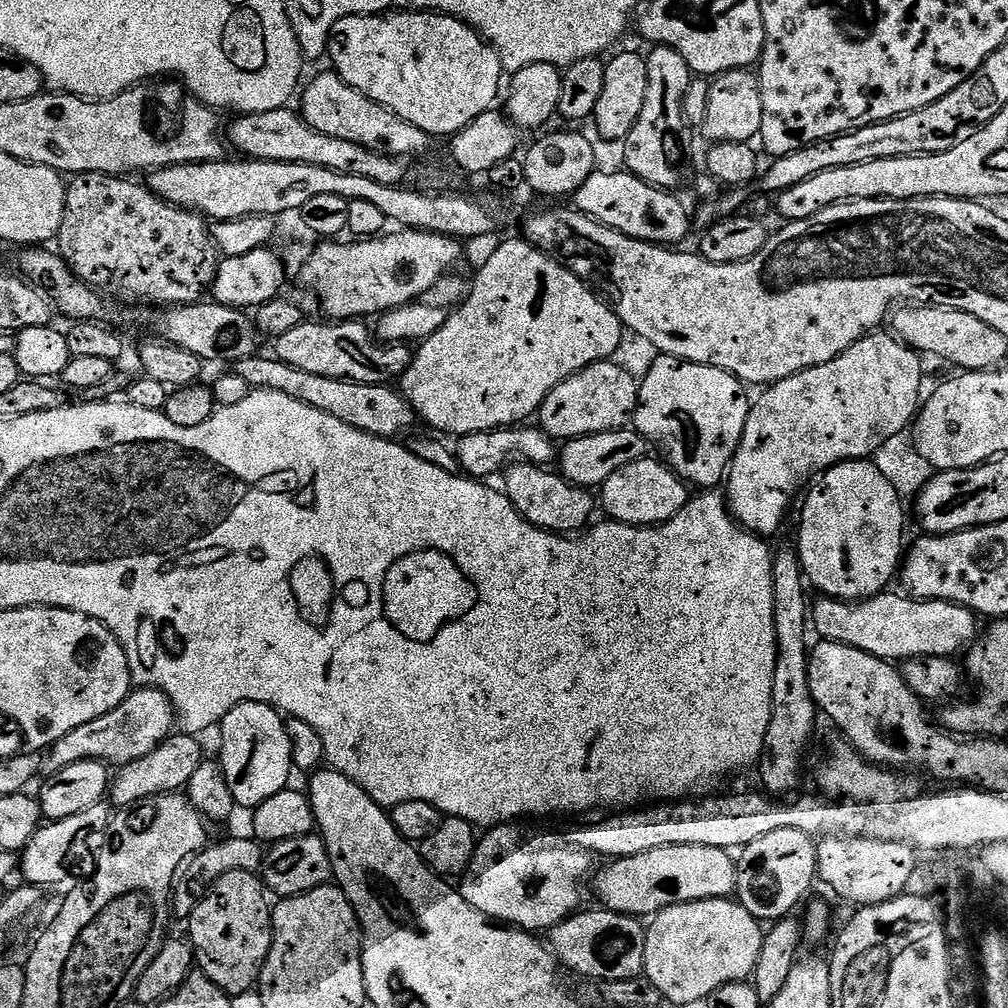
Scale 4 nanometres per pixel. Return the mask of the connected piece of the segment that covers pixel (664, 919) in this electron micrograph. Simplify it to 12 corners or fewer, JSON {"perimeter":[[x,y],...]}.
{"perimeter":[[735,899],[670,906],[644,975],[672,1004],[747,981],[765,929]]}

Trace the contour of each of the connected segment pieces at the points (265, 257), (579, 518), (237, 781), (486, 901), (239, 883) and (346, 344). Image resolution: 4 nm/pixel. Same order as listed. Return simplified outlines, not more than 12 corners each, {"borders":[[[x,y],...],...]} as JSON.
{"borders":[[[265,246],[219,261],[211,299],[254,310],[275,299],[310,255]],[[530,463],[507,467],[505,496],[536,528],[591,521],[589,491]],[[234,706],[218,763],[234,802],[255,810],[289,787],[285,717]],[[479,837],[458,891],[505,926],[544,934],[581,911],[593,857]],[[257,873],[222,874],[187,921],[199,971],[257,987],[272,908]],[[360,320],[305,322],[275,359],[359,384],[399,381],[413,349]]]}

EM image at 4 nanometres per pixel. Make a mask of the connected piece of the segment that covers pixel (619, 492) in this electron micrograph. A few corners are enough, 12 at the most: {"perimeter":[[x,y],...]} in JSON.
{"perimeter":[[652,456],[601,486],[611,521],[653,527],[688,504],[687,484]]}

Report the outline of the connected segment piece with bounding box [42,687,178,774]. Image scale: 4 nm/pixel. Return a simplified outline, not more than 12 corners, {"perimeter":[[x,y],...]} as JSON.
{"perimeter":[[137,687],[114,710],[62,734],[48,774],[74,762],[138,762],[173,735],[164,692]]}

